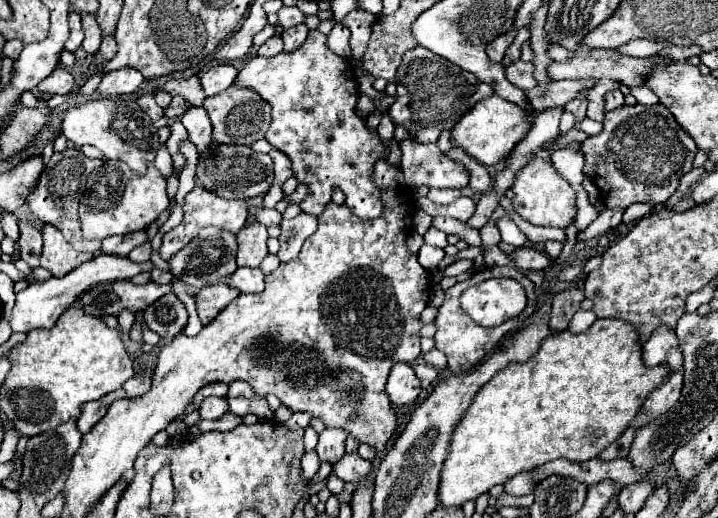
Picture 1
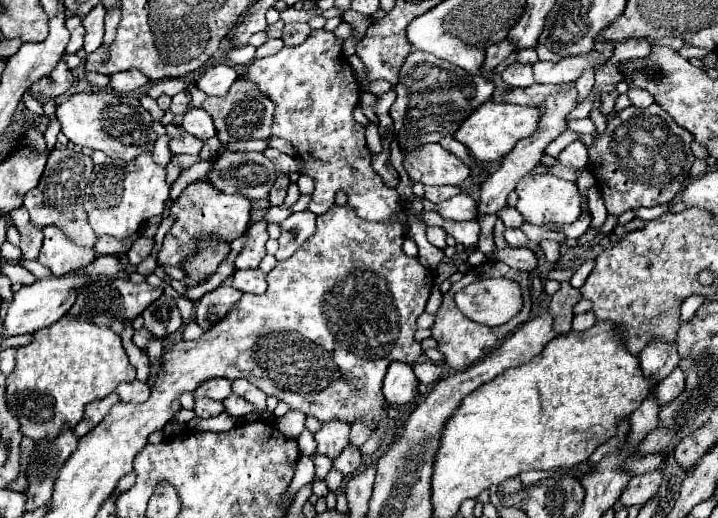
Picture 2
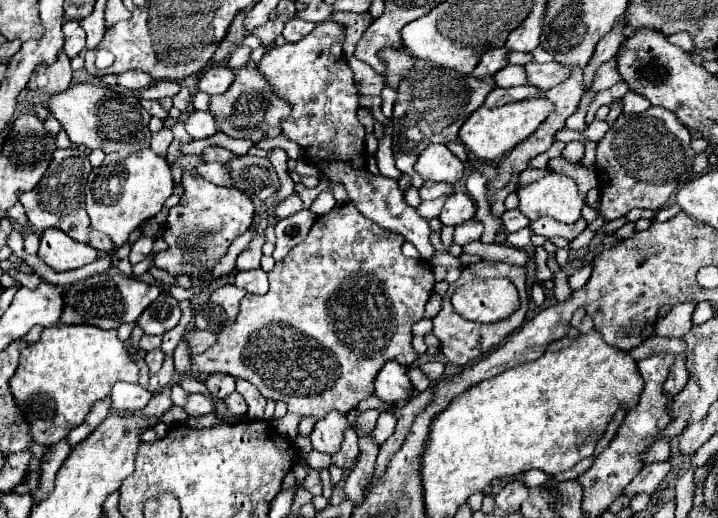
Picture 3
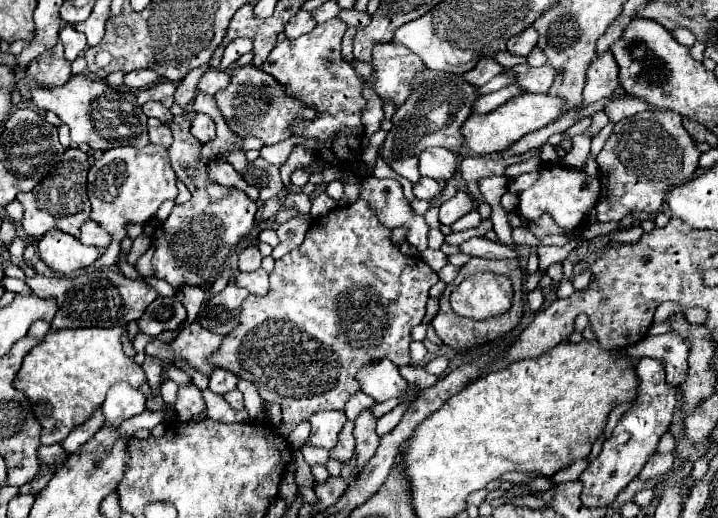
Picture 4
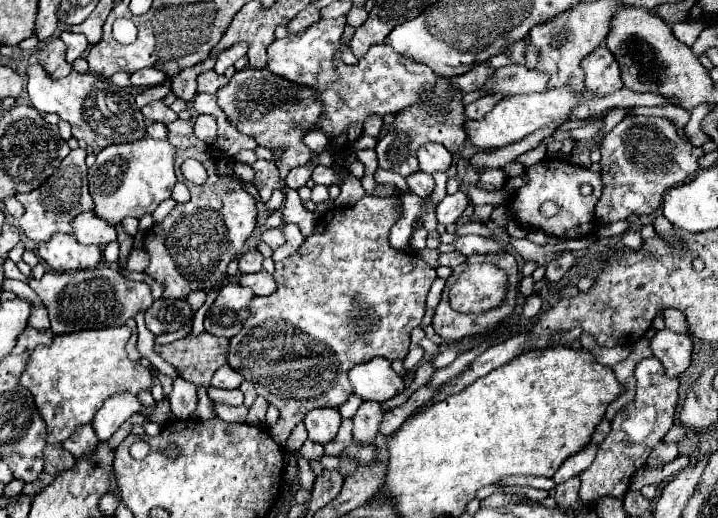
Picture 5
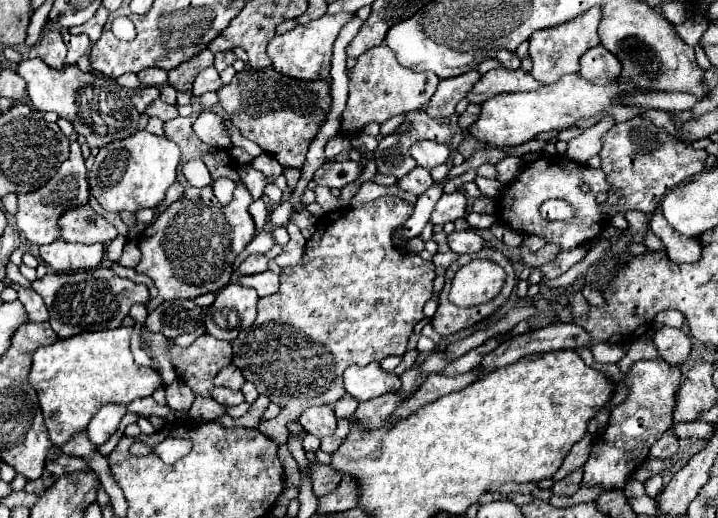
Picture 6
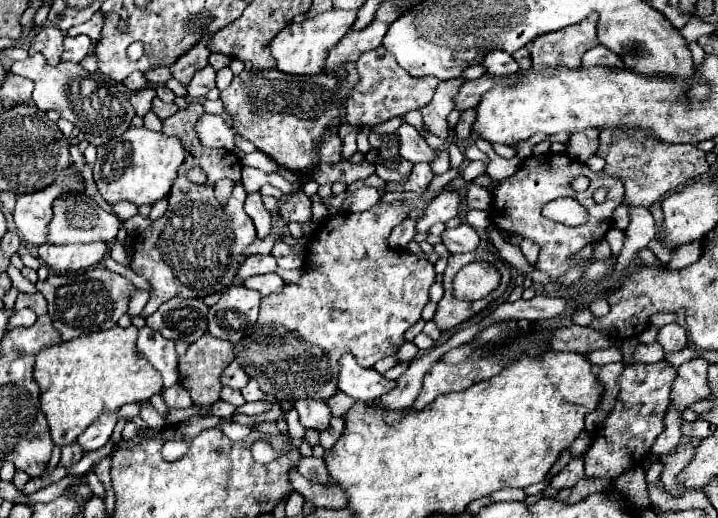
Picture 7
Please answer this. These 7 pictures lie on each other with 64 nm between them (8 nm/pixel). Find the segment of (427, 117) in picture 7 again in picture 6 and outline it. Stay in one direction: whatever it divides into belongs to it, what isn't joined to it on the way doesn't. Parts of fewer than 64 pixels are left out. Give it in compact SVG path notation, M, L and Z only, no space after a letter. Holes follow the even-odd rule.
M470 70L458 78L440 80L436 94L432 96L430 104L426 106L426 114L434 120L442 120L442 118L446 118L446 114L452 114L456 104L466 96L466 90L470 90L470 86L478 78L480 78L480 74Z

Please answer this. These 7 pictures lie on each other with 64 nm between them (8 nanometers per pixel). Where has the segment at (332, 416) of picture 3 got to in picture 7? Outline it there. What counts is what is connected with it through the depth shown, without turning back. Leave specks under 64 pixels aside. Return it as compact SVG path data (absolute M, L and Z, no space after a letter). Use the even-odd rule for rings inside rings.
M312 398L296 400L296 412L300 414L304 428L314 428L314 430L326 430L332 416L326 402Z

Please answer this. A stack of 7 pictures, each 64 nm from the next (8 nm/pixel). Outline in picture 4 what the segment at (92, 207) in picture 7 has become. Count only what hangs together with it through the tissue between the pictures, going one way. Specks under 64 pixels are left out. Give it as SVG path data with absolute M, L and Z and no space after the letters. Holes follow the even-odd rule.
M86 220L82 226L80 226L80 236L78 240L86 246L96 246L100 250L108 248L108 244L112 242L112 236L102 228L98 226L98 222L94 220Z

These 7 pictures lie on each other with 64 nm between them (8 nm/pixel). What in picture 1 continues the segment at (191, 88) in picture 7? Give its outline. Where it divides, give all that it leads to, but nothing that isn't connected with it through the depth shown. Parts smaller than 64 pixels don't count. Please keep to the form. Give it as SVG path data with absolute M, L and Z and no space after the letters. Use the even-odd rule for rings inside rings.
M218 64L210 70L206 70L200 78L202 88L206 92L206 96L214 96L218 92L224 92L238 76L238 70L232 64Z

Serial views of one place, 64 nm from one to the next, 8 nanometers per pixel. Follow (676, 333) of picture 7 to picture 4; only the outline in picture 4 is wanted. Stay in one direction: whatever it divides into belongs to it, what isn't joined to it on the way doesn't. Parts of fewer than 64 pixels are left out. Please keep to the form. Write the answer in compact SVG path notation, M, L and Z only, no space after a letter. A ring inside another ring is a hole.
M678 334L646 336L642 342L626 348L628 356L634 358L656 358L666 366L666 382L678 386L688 372L688 342Z

